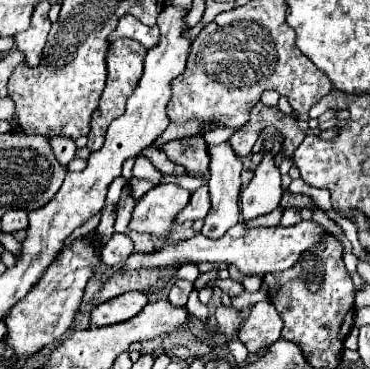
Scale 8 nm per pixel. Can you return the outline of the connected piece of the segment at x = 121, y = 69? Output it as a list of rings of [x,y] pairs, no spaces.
[[[115,39],[109,45],[109,53],[105,57],[105,63],[107,63],[107,85],[103,89],[99,107],[91,115],[91,131],[87,135],[87,139],[89,139],[87,147],[91,151],[97,151],[101,147],[109,123],[113,119],[117,119],[121,115],[121,111],[125,111],[125,99],[133,93],[133,87],[137,85],[137,79],[141,79],[141,67],[143,67],[145,53],[147,53],[147,49],[141,43],[133,41],[133,39]]]

